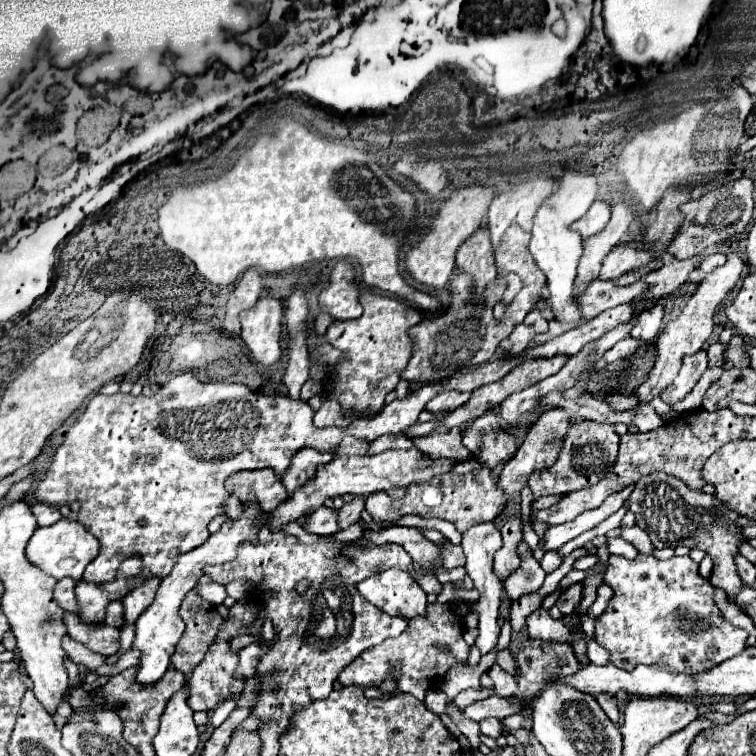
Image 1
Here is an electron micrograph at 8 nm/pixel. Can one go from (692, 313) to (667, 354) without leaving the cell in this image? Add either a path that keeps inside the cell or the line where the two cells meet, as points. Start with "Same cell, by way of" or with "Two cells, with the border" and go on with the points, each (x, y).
Same cell, by way of (678, 334)

